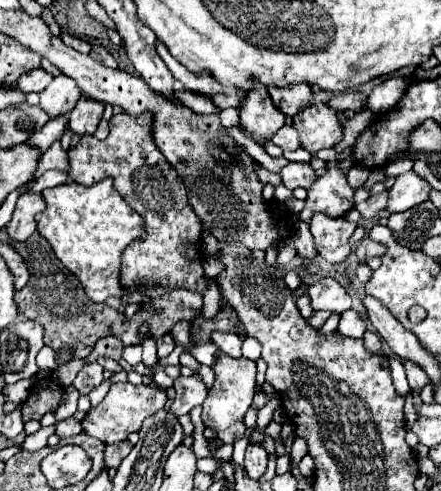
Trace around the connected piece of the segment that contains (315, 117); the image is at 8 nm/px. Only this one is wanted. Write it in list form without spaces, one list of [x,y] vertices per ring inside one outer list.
[[[311,105],[293,117],[299,143],[309,153],[333,147],[343,139],[343,125],[327,105]]]

